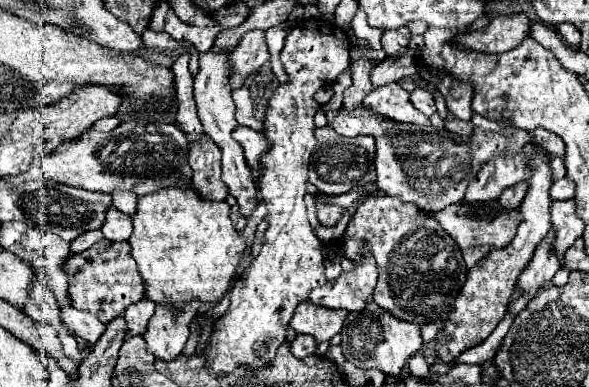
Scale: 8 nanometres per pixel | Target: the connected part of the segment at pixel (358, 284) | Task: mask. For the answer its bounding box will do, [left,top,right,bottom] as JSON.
[309,253,377,311]

